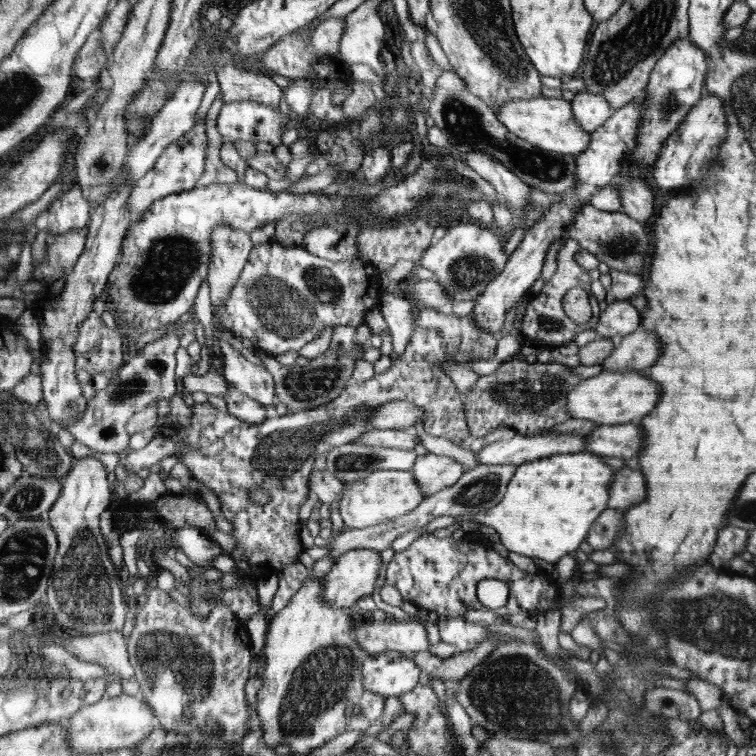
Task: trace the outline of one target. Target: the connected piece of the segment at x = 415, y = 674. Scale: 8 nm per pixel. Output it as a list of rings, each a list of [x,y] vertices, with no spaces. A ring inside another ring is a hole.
[[[392,650],[380,652],[364,661],[363,682],[369,692],[398,697],[419,684],[420,669],[411,657]]]

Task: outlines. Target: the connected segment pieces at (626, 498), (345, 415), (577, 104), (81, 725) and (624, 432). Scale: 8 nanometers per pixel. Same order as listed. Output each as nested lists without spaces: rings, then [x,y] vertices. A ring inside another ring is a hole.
[[[626,467],[614,471],[614,483],[611,486],[608,508],[623,510],[630,505],[636,505],[636,500],[640,504],[644,494],[647,500],[648,488],[644,480],[646,478],[640,472],[634,472]]]
[[[416,305],[416,308],[414,308],[414,310],[412,310],[412,313],[414,313],[414,321],[416,321],[416,323],[418,323],[418,328],[416,328],[416,330],[414,330],[414,334],[412,334],[412,336],[410,336],[410,340],[408,340],[408,344],[406,344],[406,348],[404,348],[404,354],[402,354],[402,356],[400,356],[400,358],[394,358],[394,352],[391,352],[389,354],[390,359],[391,359],[391,367],[385,373],[374,374],[374,376],[372,376],[372,378],[370,378],[370,380],[366,381],[365,383],[351,381],[349,384],[346,384],[346,388],[344,388],[344,392],[342,392],[342,394],[338,394],[338,398],[335,398],[334,401],[330,402],[329,404],[314,407],[313,410],[308,410],[308,411],[303,411],[303,412],[298,412],[298,413],[290,413],[285,416],[274,416],[274,415],[269,416],[263,422],[260,422],[259,424],[252,424],[252,423],[248,423],[248,422],[243,422],[243,420],[238,420],[234,416],[231,416],[230,414],[224,414],[224,413],[220,412],[220,410],[217,410],[217,408],[212,406],[210,403],[200,404],[198,402],[195,402],[194,407],[193,407],[192,423],[188,424],[187,426],[179,426],[178,424],[176,424],[175,426],[172,426],[172,430],[170,430],[169,438],[174,443],[179,443],[181,445],[181,452],[179,452],[179,456],[177,456],[178,460],[180,460],[180,462],[182,462],[182,464],[184,464],[184,466],[186,466],[186,468],[190,471],[190,474],[192,474],[192,478],[194,480],[201,482],[202,484],[205,484],[206,488],[210,488],[210,490],[212,492],[214,492],[214,494],[218,497],[218,500],[220,501],[222,514],[224,514],[224,518],[226,518],[226,520],[228,520],[228,522],[230,522],[230,524],[232,524],[232,526],[234,526],[232,528],[232,531],[229,534],[232,534],[232,536],[234,536],[234,541],[236,543],[239,543],[239,546],[235,546],[235,550],[233,550],[233,552],[229,552],[228,556],[229,556],[229,558],[234,559],[234,564],[236,564],[236,569],[234,569],[234,574],[236,574],[236,576],[238,576],[238,578],[240,578],[240,585],[237,588],[222,589],[222,585],[220,585],[220,583],[218,581],[209,581],[208,584],[211,586],[212,592],[214,592],[214,590],[218,590],[218,592],[216,592],[216,594],[218,594],[218,596],[220,596],[220,597],[215,597],[214,594],[212,594],[212,596],[214,596],[214,598],[218,598],[220,600],[226,600],[226,604],[228,604],[228,606],[232,606],[232,610],[236,610],[236,614],[240,614],[240,619],[247,621],[248,619],[250,619],[250,617],[254,616],[254,613],[256,613],[256,611],[258,611],[258,609],[260,609],[260,602],[242,602],[242,588],[250,588],[250,590],[254,590],[254,585],[253,585],[254,582],[256,583],[260,579],[264,579],[265,577],[269,577],[270,575],[279,575],[282,572],[282,570],[284,568],[286,568],[288,565],[298,561],[301,553],[304,550],[304,548],[302,547],[302,544],[301,544],[301,540],[299,538],[299,532],[300,532],[300,529],[301,529],[303,523],[300,520],[300,516],[298,515],[298,510],[300,510],[300,507],[304,504],[304,502],[306,502],[306,499],[308,498],[308,493],[310,492],[310,477],[311,477],[313,467],[314,467],[314,460],[316,459],[316,457],[318,455],[322,455],[322,453],[329,453],[330,451],[334,450],[336,446],[342,446],[344,444],[355,443],[355,439],[359,438],[359,436],[361,436],[361,434],[366,434],[367,432],[369,432],[369,430],[371,429],[371,426],[370,426],[370,423],[367,422],[367,418],[371,418],[371,416],[368,416],[368,415],[371,415],[371,412],[373,412],[373,410],[378,410],[379,406],[387,405],[388,402],[396,402],[396,401],[400,401],[400,400],[404,400],[406,402],[412,402],[414,405],[415,404],[442,404],[442,406],[422,406],[423,410],[425,411],[426,422],[423,422],[423,423],[424,423],[424,429],[425,429],[426,433],[428,433],[428,435],[430,435],[430,436],[442,436],[443,438],[446,438],[448,441],[450,441],[454,445],[457,445],[458,447],[462,448],[463,450],[472,451],[474,453],[477,453],[482,448],[484,448],[484,446],[487,446],[488,444],[493,444],[494,442],[498,442],[498,441],[508,441],[517,435],[517,433],[514,430],[508,429],[507,427],[503,426],[503,428],[494,430],[493,432],[490,432],[490,434],[488,434],[484,439],[472,437],[471,433],[469,432],[469,429],[468,429],[467,421],[465,418],[465,408],[463,406],[462,400],[460,399],[460,394],[458,393],[458,391],[456,391],[456,387],[455,387],[454,383],[452,383],[452,379],[450,379],[450,377],[445,373],[445,370],[444,370],[444,367],[450,367],[451,365],[455,365],[455,364],[457,364],[457,365],[464,365],[464,364],[466,365],[467,364],[470,368],[472,368],[473,362],[475,362],[477,360],[481,360],[482,358],[487,359],[491,356],[494,356],[494,354],[496,352],[496,346],[498,344],[498,339],[500,338],[499,334],[496,334],[496,333],[492,334],[492,332],[486,332],[486,330],[484,330],[484,328],[480,328],[480,326],[478,326],[478,324],[476,324],[476,318],[473,318],[471,315],[463,316],[463,317],[456,317],[452,313],[444,315],[444,314],[442,314],[441,311],[438,312],[438,310],[434,310],[432,308],[426,308],[426,306],[423,306],[423,305]],[[458,350],[472,351],[472,353],[474,353],[474,358],[472,358],[472,360],[468,360],[468,362],[464,362],[464,364],[458,364],[458,362],[454,362],[454,360],[452,360],[452,357],[454,357],[454,353],[456,353],[456,351],[458,351]],[[416,390],[428,390],[428,392],[430,392],[430,390],[434,390],[434,394],[432,394],[432,396],[428,396],[428,400],[426,400],[426,402],[416,402],[416,398],[414,398],[414,396],[416,396],[416,394],[414,394],[414,392],[416,392]],[[255,486],[262,486],[265,490],[270,491],[270,502],[266,502],[266,504],[264,504],[264,506],[260,506],[260,504],[254,504],[254,502],[252,502],[252,500],[250,500],[250,498],[248,498],[249,489],[255,488]]]
[[[575,93],[570,102],[575,112],[576,122],[590,135],[596,128],[601,127],[614,111],[606,102],[606,98],[598,94]]]
[[[126,694],[118,697],[104,696],[100,701],[86,705],[76,711],[66,726],[66,742],[72,755],[82,753],[98,754],[125,748],[133,748],[138,741],[144,740],[157,728],[154,722],[156,714],[142,696],[132,697]]]
[[[637,422],[622,425],[598,425],[585,437],[585,450],[590,454],[611,456],[612,458],[630,458],[637,456],[642,446],[642,426]]]

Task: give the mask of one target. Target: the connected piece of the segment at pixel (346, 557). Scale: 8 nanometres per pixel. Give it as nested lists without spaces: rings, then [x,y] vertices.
[[[353,549],[335,560],[331,570],[324,576],[324,602],[335,608],[348,609],[362,596],[371,595],[376,586],[376,579],[382,566],[380,551]]]

